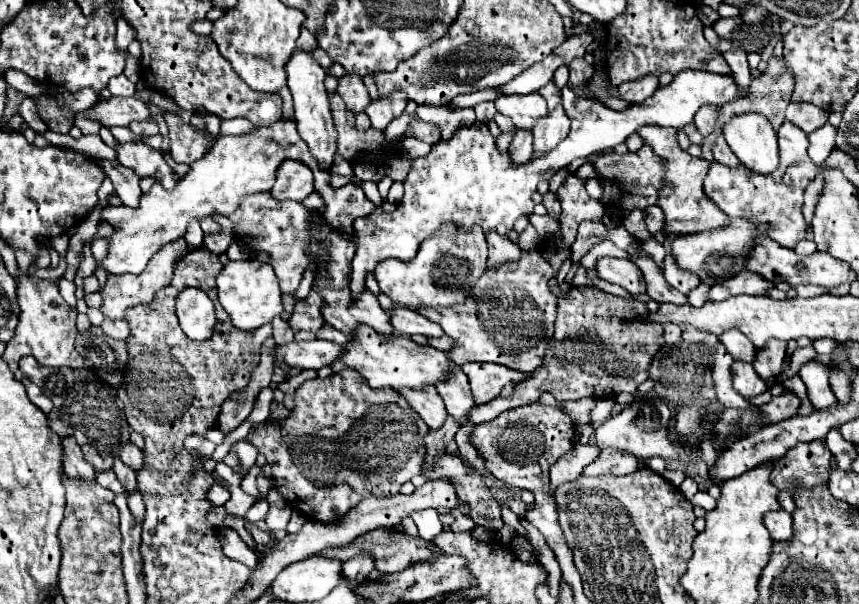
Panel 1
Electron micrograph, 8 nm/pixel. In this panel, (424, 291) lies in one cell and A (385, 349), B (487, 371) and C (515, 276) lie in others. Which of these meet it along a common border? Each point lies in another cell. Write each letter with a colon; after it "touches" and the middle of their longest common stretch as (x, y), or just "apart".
A: apart
B: apart
C: touches (455, 305)

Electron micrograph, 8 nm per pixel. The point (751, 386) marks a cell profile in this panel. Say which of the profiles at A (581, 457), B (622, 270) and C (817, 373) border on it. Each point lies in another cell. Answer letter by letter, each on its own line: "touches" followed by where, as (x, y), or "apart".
A: apart
B: apart
C: apart

